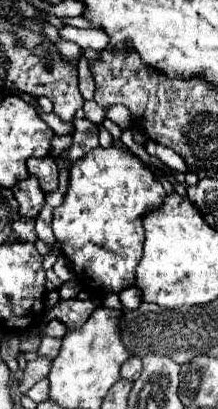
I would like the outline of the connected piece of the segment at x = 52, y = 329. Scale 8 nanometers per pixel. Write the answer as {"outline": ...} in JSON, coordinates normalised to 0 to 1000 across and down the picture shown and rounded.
{"outline":[[[225,785],[216,790],[216,800],[206,800],[206,814],[225,819],[225,824],[261,824],[261,829],[280,829],[298,814],[307,814],[307,800],[280,790],[280,785]]]}

